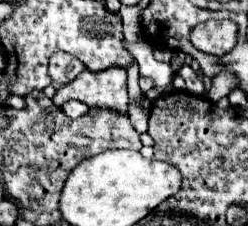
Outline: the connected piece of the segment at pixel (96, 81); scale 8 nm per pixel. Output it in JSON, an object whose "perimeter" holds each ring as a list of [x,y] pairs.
{"perimeter":[[[89,70],[81,72],[81,78],[75,78],[69,86],[57,90],[53,104],[63,106],[69,100],[79,100],[89,108],[105,108],[117,114],[127,114],[127,72],[125,70],[103,70],[101,74],[89,74]]]}

